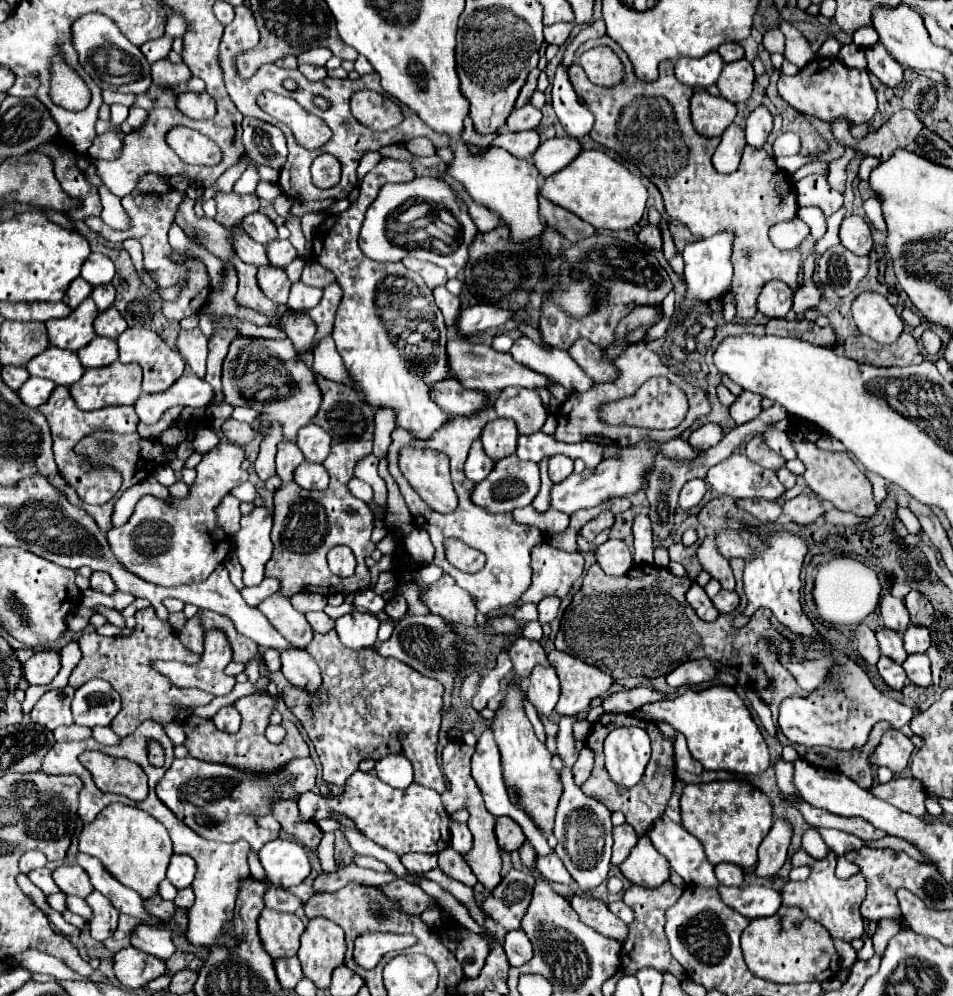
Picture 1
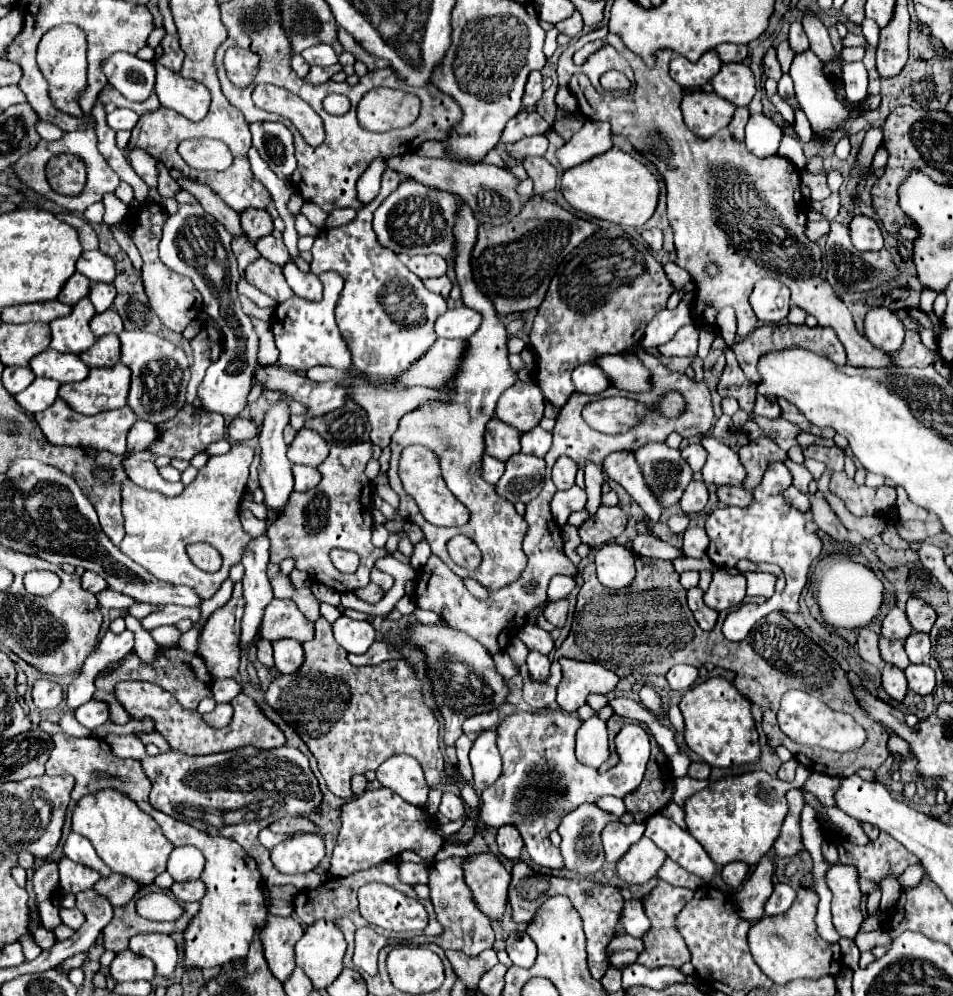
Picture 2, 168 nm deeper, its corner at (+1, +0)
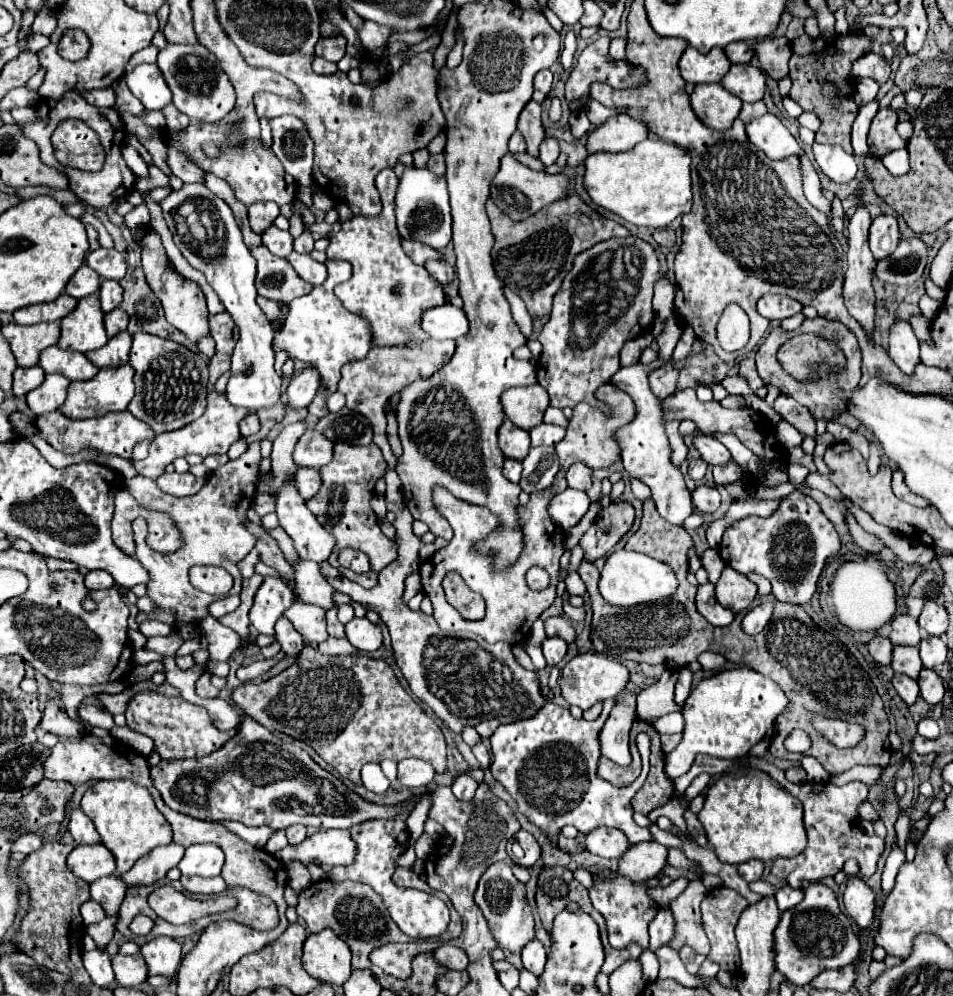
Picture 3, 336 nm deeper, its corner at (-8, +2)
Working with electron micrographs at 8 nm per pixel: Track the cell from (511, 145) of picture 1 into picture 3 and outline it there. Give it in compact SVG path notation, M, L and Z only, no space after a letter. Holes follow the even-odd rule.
M547 137L539 147L539 159L543 165L553 165L559 157L559 143L553 137Z

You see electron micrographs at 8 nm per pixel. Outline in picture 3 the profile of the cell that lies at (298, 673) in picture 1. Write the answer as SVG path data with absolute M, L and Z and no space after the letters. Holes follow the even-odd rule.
M281 617L277 623L275 623L275 635L277 635L277 641L281 643L281 651L287 655L287 657L295 657L301 649L303 649L303 637L293 629L293 625Z

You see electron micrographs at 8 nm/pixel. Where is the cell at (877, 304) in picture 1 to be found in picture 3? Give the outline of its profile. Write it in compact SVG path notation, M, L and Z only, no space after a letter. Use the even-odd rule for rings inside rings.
M895 321L889 329L889 357L903 373L913 373L913 367L919 363L919 341L911 329L909 321Z

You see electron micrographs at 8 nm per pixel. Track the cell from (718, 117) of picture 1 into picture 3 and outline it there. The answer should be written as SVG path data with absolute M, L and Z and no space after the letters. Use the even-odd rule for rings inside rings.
M719 83L697 85L691 93L691 107L703 125L715 131L727 131L741 111L741 99L729 95Z

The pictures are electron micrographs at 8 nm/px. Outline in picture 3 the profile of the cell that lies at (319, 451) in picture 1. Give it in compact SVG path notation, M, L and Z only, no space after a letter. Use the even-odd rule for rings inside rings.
M305 431L293 451L293 461L299 467L319 469L333 459L333 443L319 431Z

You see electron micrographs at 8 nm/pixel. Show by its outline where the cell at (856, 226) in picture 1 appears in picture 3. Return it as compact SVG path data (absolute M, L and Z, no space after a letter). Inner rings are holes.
M879 215L873 219L871 229L869 229L869 247L875 259L885 259L889 257L897 243L899 243L899 229L897 229L897 219L893 215Z

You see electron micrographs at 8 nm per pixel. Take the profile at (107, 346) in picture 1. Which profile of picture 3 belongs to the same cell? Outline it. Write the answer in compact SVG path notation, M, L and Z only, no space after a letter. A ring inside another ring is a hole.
M127 331L117 333L113 339L105 343L105 347L97 351L85 353L89 361L93 361L99 369L103 367L121 367L129 361L129 351L131 351L131 335Z

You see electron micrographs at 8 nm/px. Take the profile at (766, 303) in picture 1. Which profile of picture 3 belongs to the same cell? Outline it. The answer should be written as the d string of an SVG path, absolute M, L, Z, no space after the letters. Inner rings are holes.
M763 295L757 303L757 311L765 319L777 319L777 321L787 319L787 317L799 313L801 309L803 309L803 305L787 295Z

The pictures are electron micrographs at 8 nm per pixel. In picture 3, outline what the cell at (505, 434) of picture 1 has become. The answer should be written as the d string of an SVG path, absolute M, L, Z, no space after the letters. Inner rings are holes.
M505 419L499 429L499 447L509 459L523 459L529 451L529 433Z

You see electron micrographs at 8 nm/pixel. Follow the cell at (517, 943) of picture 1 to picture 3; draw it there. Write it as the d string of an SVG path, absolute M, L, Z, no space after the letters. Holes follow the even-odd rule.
M539 939L529 941L523 951L521 951L521 959L523 959L523 967L535 975L541 975L543 967L545 967L545 947Z

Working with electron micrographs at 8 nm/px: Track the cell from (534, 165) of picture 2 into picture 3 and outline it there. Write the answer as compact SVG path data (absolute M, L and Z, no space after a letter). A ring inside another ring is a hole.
M535 101L525 105L525 111L519 117L517 129L523 133L527 141L527 153L533 157L539 157L539 145L545 139L545 131L541 125L541 105L537 105Z

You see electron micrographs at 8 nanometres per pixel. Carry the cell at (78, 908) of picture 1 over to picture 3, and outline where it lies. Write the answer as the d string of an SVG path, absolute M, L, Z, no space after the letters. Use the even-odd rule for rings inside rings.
M115 875L101 877L89 885L89 891L91 891L91 899L97 901L105 909L107 917L117 915L125 897L125 885L121 883L119 877Z

